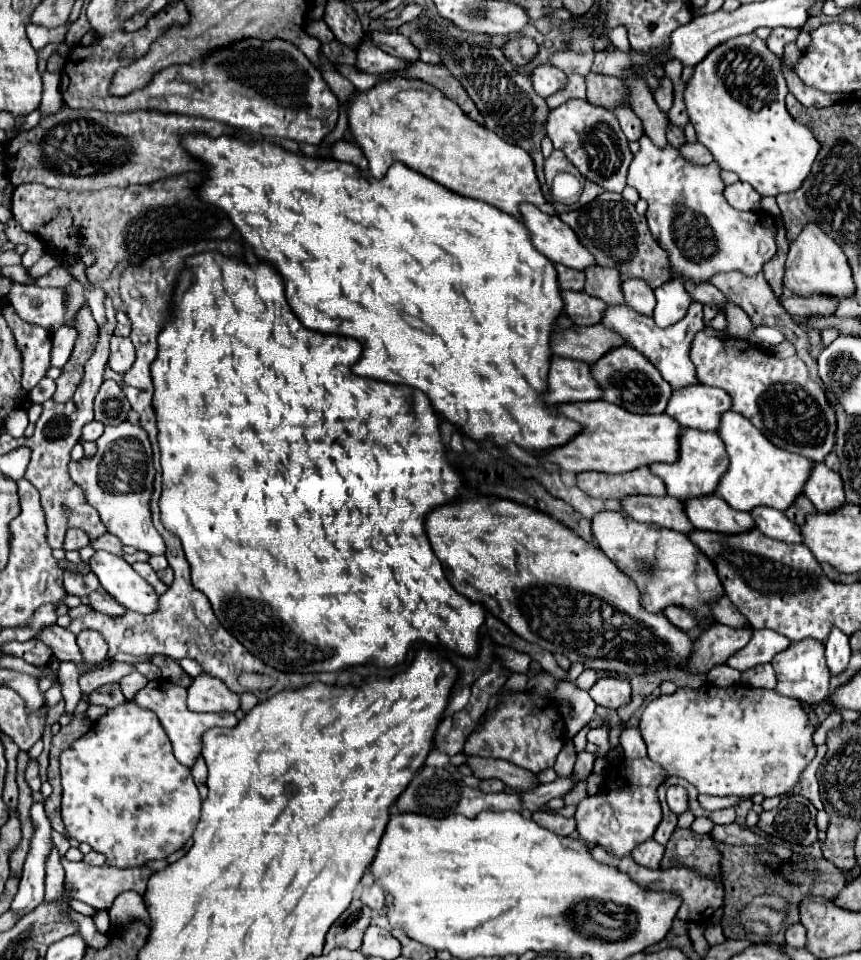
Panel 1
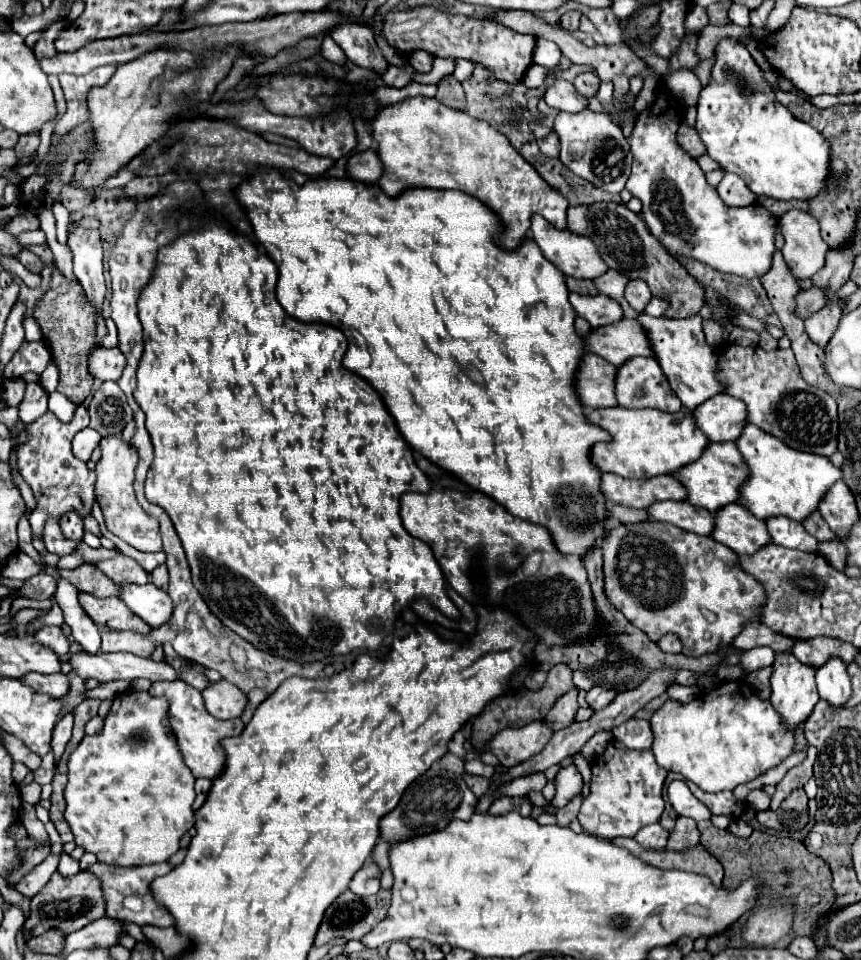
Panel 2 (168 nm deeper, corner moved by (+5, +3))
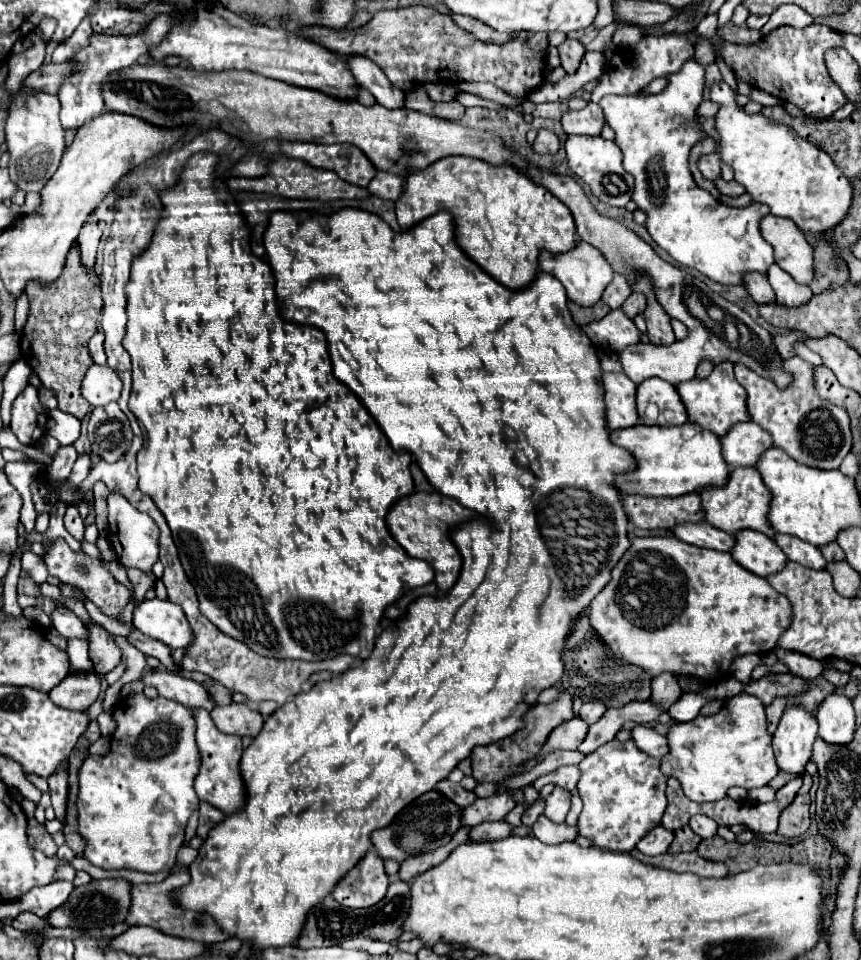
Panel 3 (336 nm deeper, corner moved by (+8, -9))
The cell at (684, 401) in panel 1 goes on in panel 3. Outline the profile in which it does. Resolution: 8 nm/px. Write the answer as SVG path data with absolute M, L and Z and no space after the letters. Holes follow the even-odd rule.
M740 422L730 428L724 436L720 436L722 456L730 468L738 466L754 466L754 460L762 454L762 448L770 448L772 440L758 424Z

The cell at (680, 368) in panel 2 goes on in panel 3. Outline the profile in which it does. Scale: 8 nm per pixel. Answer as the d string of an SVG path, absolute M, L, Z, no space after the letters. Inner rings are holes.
M725 361L714 367L708 378L692 378L676 384L676 390L686 406L688 422L694 422L718 436L722 436L732 424L750 420L746 412L746 390L734 378L734 364Z

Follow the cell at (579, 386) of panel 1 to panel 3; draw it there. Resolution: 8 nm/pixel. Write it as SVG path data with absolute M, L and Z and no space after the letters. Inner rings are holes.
M610 372L602 374L602 386L608 430L634 426L638 422L636 384L624 372Z

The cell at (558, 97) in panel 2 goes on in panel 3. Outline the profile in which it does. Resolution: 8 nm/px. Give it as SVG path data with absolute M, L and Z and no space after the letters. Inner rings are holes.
M588 102L582 110L568 110L562 114L560 120L566 134L586 134L586 136L598 136L604 126L604 114L600 104Z

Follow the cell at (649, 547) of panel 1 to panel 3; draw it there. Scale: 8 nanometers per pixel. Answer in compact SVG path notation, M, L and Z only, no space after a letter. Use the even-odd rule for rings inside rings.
M674 536L632 538L632 546L622 554L618 564L612 568L610 576L612 576L610 582L600 590L600 594L590 604L590 622L592 622L594 630L600 634L600 638L608 644L608 648L612 648L612 654L616 658L620 658L620 660L624 660L628 664L636 664L640 668L646 668L652 676L656 676L660 672L674 672L674 674L698 676L700 680L708 680L708 682L722 680L722 678L728 676L728 666L730 666L732 658L748 654L748 652L756 652L756 654L770 652L772 648L776 648L778 636L790 624L790 602L782 594L778 594L774 588L770 588L770 584L764 578L754 576L752 572L748 572L746 568L736 564L728 552L698 548L698 546L692 546L692 544L676 540Z

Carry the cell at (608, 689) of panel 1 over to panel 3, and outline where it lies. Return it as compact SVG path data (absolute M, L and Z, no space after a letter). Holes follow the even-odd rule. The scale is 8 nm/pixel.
M586 702L582 708L580 708L580 718L586 722L586 724L594 724L602 718L602 714L606 712L606 706L602 702Z

